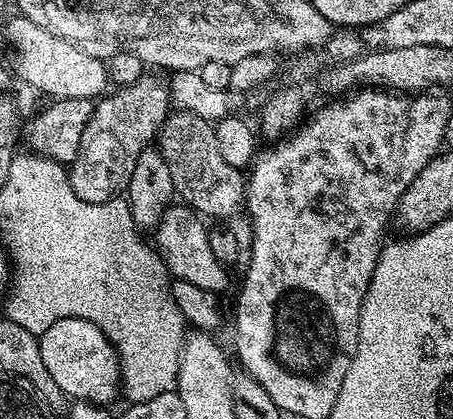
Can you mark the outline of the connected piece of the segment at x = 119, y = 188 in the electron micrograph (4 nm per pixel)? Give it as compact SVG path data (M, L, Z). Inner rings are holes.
M154 70L141 71L137 80L115 90L95 103L76 160L67 169L72 192L89 203L107 202L129 187L137 157L155 141L172 108L169 83Z

